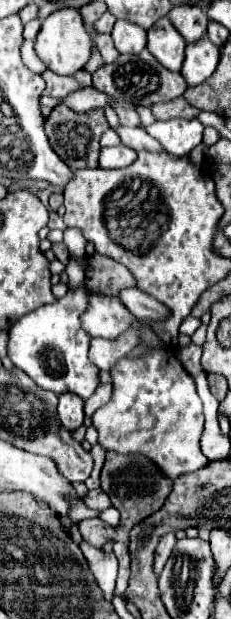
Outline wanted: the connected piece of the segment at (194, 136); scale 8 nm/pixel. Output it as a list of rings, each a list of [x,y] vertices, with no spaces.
[[[173,118],[165,122],[157,120],[145,130],[163,146],[165,152],[173,156],[187,156],[197,144],[201,144],[203,136],[203,124],[197,118],[193,120]]]

